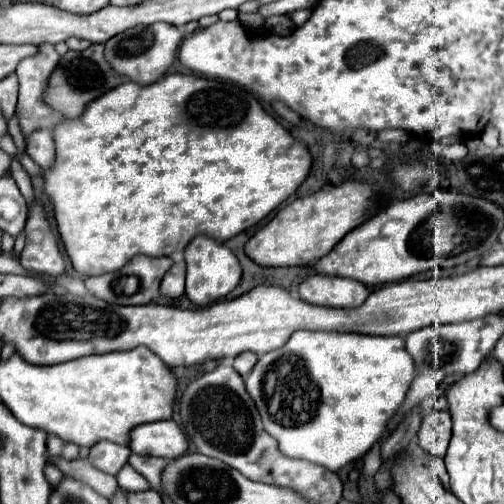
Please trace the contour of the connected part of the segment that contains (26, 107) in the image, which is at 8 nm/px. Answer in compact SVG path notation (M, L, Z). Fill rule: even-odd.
M41 44L41 52L33 58L25 58L21 60L21 64L17 66L17 78L19 78L19 104L17 104L17 120L19 120L19 128L23 138L27 138L29 134L33 134L35 130L47 128L53 130L57 124L61 124L65 118L61 118L61 114L53 114L53 110L49 110L49 106L45 106L45 100L41 98L41 94L45 94L45 86L49 86L49 74L53 72L53 66L57 66L57 62L61 60L61 56L55 52L53 46L49 44Z

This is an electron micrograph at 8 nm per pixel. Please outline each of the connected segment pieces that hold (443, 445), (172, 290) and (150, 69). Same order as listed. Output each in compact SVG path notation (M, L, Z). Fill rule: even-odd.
M433 410L429 412L423 422L421 428L417 432L417 442L419 446L435 456L445 456L445 450L449 446L451 440L451 416L447 410Z
M175 260L175 264L169 268L165 278L161 280L159 294L169 296L169 298L179 298L183 290L185 290L185 262Z
M165 22L135 26L105 42L105 58L119 74L127 76L129 80L137 84L151 84L151 82L157 82L173 64L183 38L185 38L185 32L181 28L169 26Z

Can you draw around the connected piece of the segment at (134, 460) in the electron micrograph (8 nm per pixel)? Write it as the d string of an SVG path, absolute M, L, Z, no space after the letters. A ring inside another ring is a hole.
M131 454L131 456L129 456L129 464L131 464L139 474L143 474L143 476L149 480L149 484L151 484L153 490L159 490L159 492L161 492L159 482L161 482L161 470L163 470L163 466L167 464L165 458Z

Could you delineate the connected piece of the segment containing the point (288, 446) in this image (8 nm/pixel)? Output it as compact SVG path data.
M295 332L285 346L281 346L273 352L267 352L257 360L253 372L245 378L245 386L247 386L247 392L251 394L251 398L255 400L255 406L261 414L265 430L279 442L279 450L285 456L309 460L313 464L319 464L319 466L325 466L325 468L337 472L345 464L365 456L373 448L373 444L383 436L389 420L395 418L397 412L401 410L401 406L405 404L409 386L415 376L417 376L417 366L413 366L413 358L409 358L409 352L405 350L405 340L401 336L365 336L365 334L355 334L355 332Z

